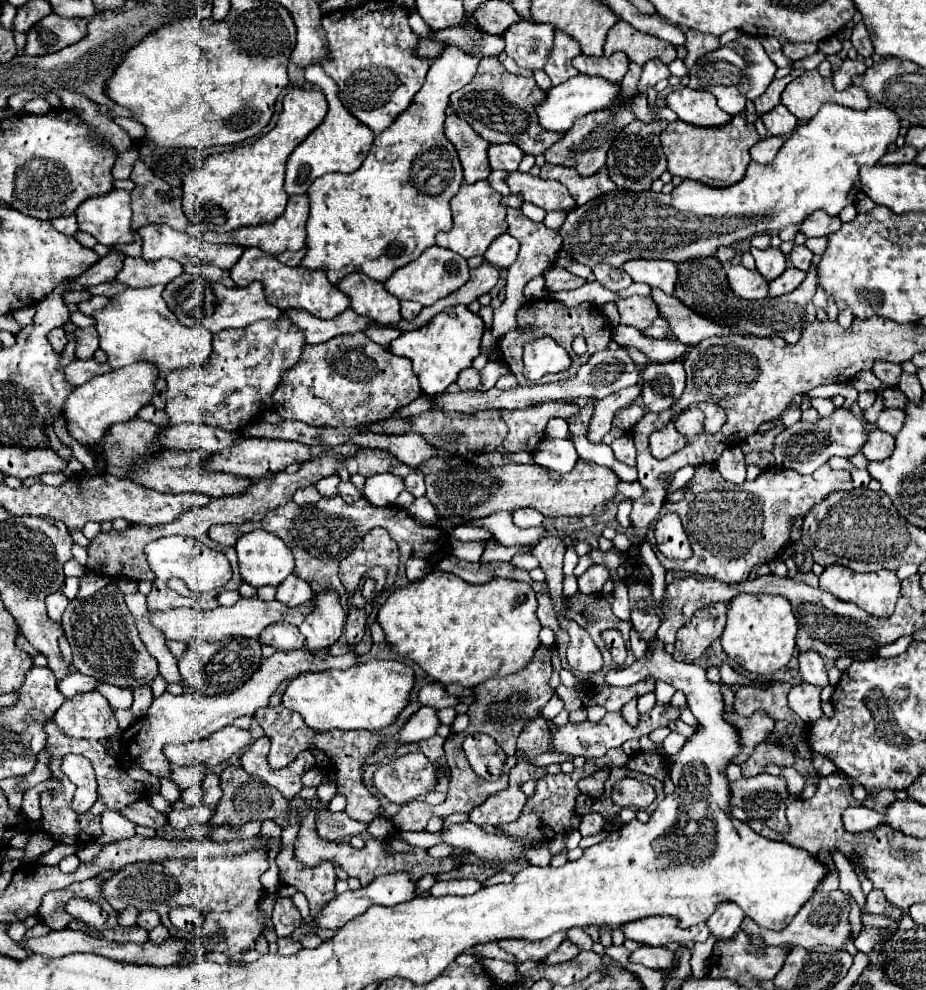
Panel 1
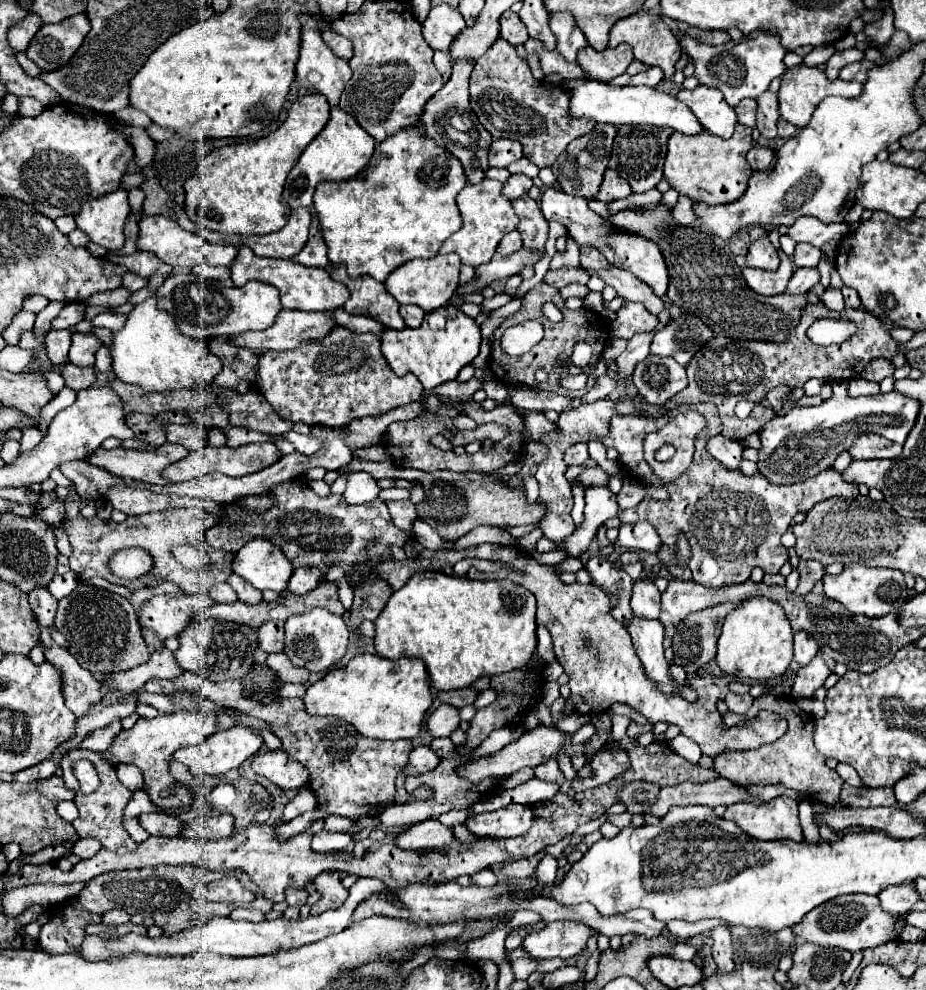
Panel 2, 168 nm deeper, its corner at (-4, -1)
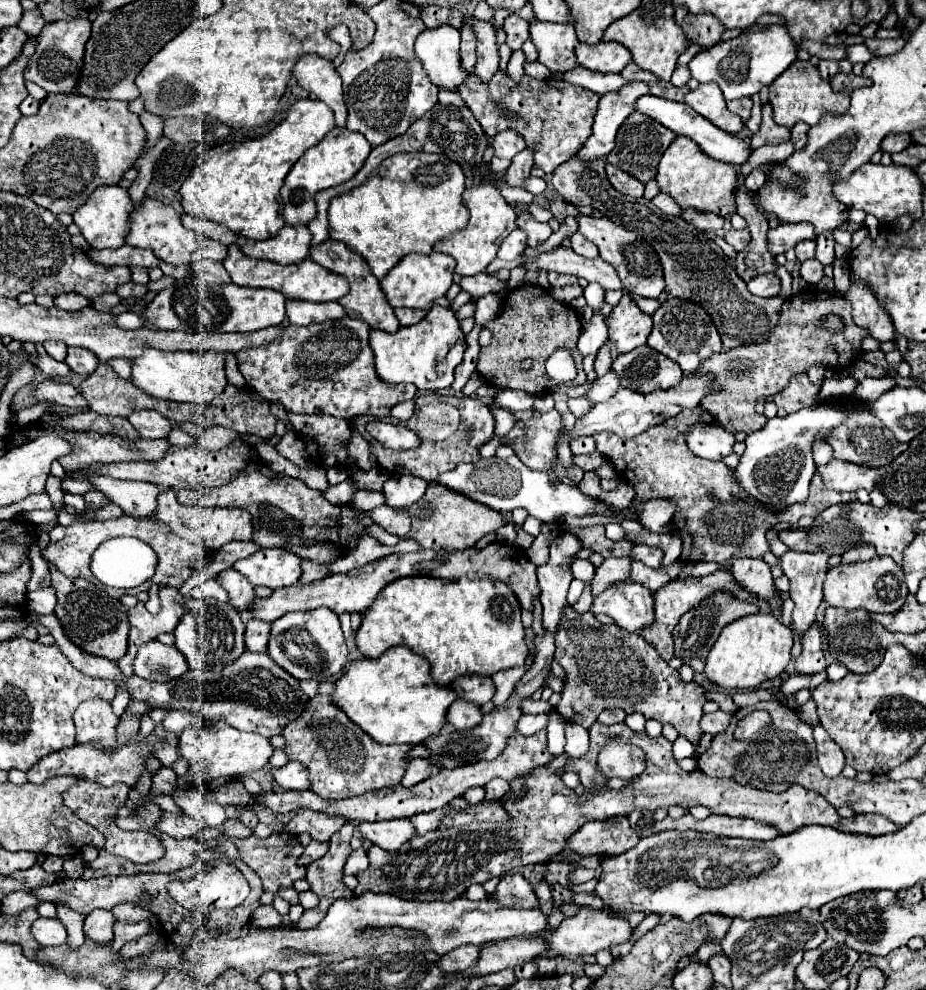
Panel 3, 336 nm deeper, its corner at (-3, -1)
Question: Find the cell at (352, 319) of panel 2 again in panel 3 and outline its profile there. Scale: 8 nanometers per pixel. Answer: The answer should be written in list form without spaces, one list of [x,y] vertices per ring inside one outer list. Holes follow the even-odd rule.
[[[288,299],[286,309],[288,309],[288,321],[294,325],[310,325],[310,323],[322,323],[328,319],[346,317],[338,301],[310,303],[310,301],[300,301],[300,299]]]

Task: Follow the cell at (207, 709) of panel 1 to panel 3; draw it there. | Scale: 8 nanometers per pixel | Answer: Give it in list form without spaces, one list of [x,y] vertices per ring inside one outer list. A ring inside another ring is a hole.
[[[148,735],[142,745],[138,743],[138,739],[134,739],[130,745],[120,745],[118,751],[114,751],[114,755],[102,755],[102,751],[90,751],[90,747],[74,745],[70,749],[56,751],[54,755],[46,755],[46,759],[40,759],[30,771],[26,771],[26,781],[40,785],[50,777],[74,775],[78,779],[92,781],[92,783],[98,783],[102,787],[110,787],[114,783],[126,783],[132,787],[138,781],[138,775],[146,769],[144,767],[144,753],[154,751],[154,741],[156,741],[154,735]]]

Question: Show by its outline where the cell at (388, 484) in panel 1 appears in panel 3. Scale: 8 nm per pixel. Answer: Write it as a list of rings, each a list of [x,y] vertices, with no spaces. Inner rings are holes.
[[[344,481],[344,483],[338,483],[338,485],[332,485],[328,487],[326,491],[322,491],[322,497],[334,505],[346,505],[350,501],[350,497],[354,495],[356,487],[354,483],[350,481]]]

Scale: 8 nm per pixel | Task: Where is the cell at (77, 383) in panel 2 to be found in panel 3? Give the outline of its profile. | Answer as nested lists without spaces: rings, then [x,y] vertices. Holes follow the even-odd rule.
[[[40,355],[40,357],[36,359],[36,367],[38,367],[44,375],[48,375],[48,377],[56,377],[56,375],[64,377],[64,375],[68,373],[66,363],[58,363],[58,361],[54,361],[50,355]]]

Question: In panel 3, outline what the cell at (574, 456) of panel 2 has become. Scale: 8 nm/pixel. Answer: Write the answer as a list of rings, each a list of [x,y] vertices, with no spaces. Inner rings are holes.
[[[578,437],[570,443],[570,449],[572,453],[576,455],[582,455],[582,453],[594,453],[596,451],[596,441],[594,437]]]

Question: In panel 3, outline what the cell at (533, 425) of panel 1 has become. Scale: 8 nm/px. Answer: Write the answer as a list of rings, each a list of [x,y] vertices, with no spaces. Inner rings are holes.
[[[447,396],[447,401],[449,399],[450,403],[460,413],[450,403],[444,403],[444,401],[434,401],[434,403],[428,403],[428,405],[420,407],[420,411],[418,411],[418,431],[416,431],[416,423],[414,431],[418,433],[421,444],[414,451],[390,451],[390,449],[382,449],[382,445],[376,443],[373,438],[370,438],[366,431],[366,424],[369,423],[367,416],[359,415],[353,418],[350,422],[350,428],[368,440],[372,453],[378,459],[378,465],[388,475],[416,475],[416,477],[422,477],[422,479],[436,479],[442,471],[452,471],[460,461],[466,461],[466,463],[478,461],[480,459],[478,449],[484,443],[488,443],[490,437],[492,437],[492,433],[494,433],[494,417],[492,417],[492,413],[490,413],[490,409],[486,407],[484,401],[474,399],[474,397]]]

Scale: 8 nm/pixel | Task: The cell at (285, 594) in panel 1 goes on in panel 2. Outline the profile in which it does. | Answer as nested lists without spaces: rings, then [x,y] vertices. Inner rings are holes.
[[[299,567],[293,571],[293,575],[291,575],[285,591],[281,591],[281,595],[305,595],[319,585],[319,579],[321,579],[319,569]]]

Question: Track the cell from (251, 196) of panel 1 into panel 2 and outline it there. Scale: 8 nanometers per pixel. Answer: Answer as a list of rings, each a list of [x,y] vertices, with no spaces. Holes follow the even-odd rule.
[[[319,93],[297,99],[285,123],[255,143],[227,145],[207,155],[201,167],[185,183],[185,211],[199,227],[225,235],[265,235],[279,231],[291,209],[283,201],[283,183],[303,149],[319,135],[329,121],[329,101]]]

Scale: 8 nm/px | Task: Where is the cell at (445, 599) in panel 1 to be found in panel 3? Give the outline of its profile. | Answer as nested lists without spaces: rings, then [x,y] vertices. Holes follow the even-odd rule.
[[[402,577],[382,589],[374,605],[362,613],[362,623],[356,631],[356,647],[364,657],[378,657],[394,645],[404,645],[430,661],[434,681],[438,685],[450,685],[456,677],[468,673],[494,675],[500,669],[524,665],[528,657],[528,645],[524,641],[520,611],[522,609],[516,595],[512,595],[504,583],[492,581],[488,577],[460,577],[456,581],[444,581],[436,577]]]

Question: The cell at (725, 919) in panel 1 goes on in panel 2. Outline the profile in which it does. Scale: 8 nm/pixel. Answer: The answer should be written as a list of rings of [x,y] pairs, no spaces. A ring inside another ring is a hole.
[[[719,925],[711,931],[713,939],[713,959],[719,967],[719,973],[731,973],[735,969],[733,963],[733,947],[731,947],[731,929]]]

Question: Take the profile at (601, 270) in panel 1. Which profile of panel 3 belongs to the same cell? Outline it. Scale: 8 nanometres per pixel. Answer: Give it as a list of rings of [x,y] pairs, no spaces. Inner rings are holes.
[[[574,233],[574,235],[570,237],[570,241],[572,241],[572,249],[574,249],[578,255],[582,255],[582,257],[590,257],[590,259],[598,257],[598,249],[594,247],[594,243],[590,243],[588,239],[584,239],[584,235]]]

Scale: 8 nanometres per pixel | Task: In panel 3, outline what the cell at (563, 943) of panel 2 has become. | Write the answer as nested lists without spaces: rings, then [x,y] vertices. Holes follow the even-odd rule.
[[[582,905],[582,909],[574,917],[566,917],[560,923],[560,927],[550,933],[548,941],[550,941],[550,949],[556,955],[562,955],[566,959],[574,959],[576,955],[582,955],[582,953],[596,955],[602,949],[610,949],[614,945],[626,943],[626,941],[630,941],[632,933],[634,933],[634,927],[626,919],[616,917],[612,909],[608,909],[608,907],[592,909],[588,905]]]

